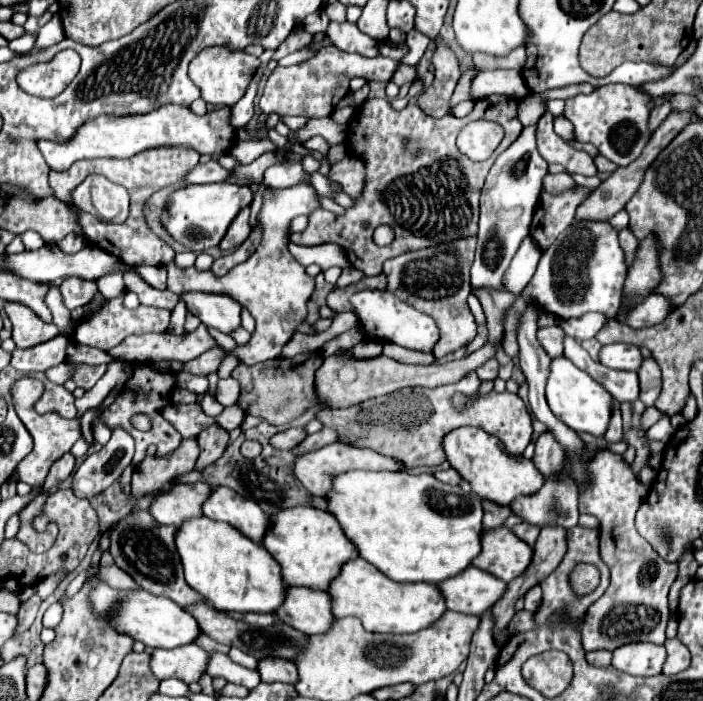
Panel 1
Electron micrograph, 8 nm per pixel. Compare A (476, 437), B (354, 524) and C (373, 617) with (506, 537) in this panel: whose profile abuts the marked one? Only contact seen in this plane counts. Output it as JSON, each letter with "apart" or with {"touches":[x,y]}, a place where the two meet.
{"A":"apart","B":{"touches":[480,546]},"C":"apart"}

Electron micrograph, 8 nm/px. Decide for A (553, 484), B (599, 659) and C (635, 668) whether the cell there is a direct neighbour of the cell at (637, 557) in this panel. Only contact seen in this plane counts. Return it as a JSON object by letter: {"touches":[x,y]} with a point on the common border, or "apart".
{"A":{"touches":[577,504]},"B":{"touches":[599,650]},"C":{"touches":[638,642]}}

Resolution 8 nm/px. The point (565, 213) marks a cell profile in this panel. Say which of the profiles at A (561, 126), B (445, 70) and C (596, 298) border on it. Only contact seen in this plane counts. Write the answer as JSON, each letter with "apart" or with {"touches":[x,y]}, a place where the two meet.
{"A":"apart","B":"apart","C":{"touches":[558,235]}}

